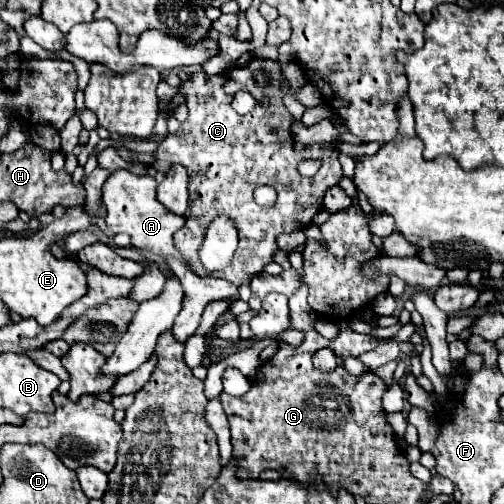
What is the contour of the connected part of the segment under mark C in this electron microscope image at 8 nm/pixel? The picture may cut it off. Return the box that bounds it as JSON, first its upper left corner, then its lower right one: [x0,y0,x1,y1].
[154,60,342,286]

